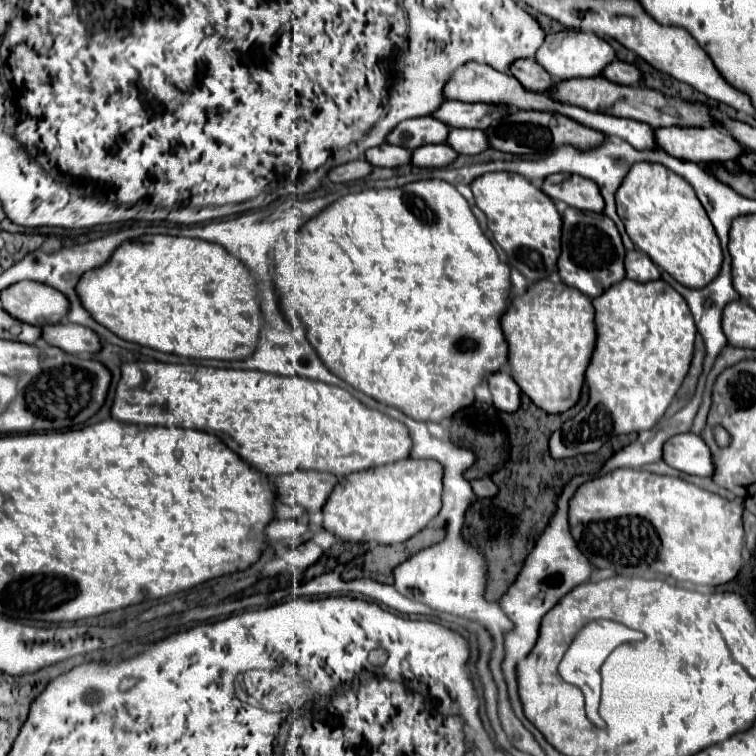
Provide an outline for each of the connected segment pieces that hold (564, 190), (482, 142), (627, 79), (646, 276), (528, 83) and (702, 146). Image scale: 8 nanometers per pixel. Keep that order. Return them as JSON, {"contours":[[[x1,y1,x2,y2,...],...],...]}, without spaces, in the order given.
{"contours":[[[550,174,540,186,552,200,562,200,578,210,602,212,604,200,598,186,576,174]],[[452,128,448,134,446,144,454,148,458,154,478,154,486,150,486,134,482,130,468,130,468,128]],[[614,60,610,62,604,70,602,70,602,76,608,78,610,82,616,82,616,84,636,84,640,80,640,72,632,66,632,64,626,64,626,62,620,62,620,60]],[[630,250,624,260,626,266,626,278,636,280,636,282,648,282,648,280,658,280,660,272,658,266,640,250]],[[534,58,516,60,510,66,510,72,522,86,526,86,528,90,534,90,534,92,548,92,554,84,550,80,550,76,546,74,546,70,542,70,542,66,538,66,534,62]],[[670,126,654,130,654,142,666,154,694,162,728,162,738,158,744,148,718,126]]]}

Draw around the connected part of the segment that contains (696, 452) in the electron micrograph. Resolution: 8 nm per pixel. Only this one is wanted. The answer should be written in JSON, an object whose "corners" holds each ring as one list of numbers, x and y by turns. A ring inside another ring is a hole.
{"corners":[[692,432,676,434,674,438,670,438,664,444,662,460,668,466,692,476,710,476,714,470,708,446,698,434]]}

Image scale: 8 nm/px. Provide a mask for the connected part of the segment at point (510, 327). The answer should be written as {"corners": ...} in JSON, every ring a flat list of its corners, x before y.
{"corners":[[538,280,528,286,528,292,518,294,510,300,502,314,502,332,508,342,508,364,514,382,522,392,544,412,560,414,578,402,580,388,584,384,584,370,594,350,594,308,592,300,580,290,570,288,562,282,552,284,550,280]]}

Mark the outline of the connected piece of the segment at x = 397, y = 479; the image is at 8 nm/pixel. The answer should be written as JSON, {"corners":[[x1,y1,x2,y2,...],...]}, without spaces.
{"corners":[[398,460,344,476,322,506,322,526,346,542,400,544,426,528,438,514,442,494,442,464,436,460]]}

